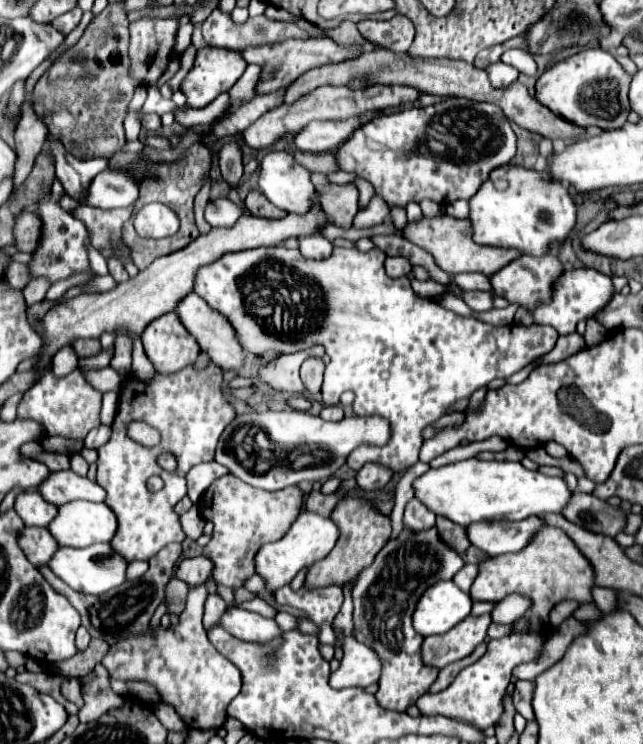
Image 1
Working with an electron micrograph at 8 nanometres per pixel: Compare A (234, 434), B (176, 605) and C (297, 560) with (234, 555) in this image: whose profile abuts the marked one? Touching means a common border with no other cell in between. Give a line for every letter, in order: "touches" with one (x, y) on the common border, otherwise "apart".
A: touches (258, 487)
B: apart
C: touches (274, 541)

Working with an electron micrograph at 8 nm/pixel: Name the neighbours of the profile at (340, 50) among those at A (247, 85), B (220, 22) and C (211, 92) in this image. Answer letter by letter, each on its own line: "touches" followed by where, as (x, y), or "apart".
A: touches (260, 74)
B: touches (276, 42)
C: touches (243, 57)

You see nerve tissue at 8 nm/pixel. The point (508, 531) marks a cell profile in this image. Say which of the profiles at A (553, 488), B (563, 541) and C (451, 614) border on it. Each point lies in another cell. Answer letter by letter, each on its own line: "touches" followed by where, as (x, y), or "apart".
A: touches (501, 520)
B: touches (522, 549)
C: apart

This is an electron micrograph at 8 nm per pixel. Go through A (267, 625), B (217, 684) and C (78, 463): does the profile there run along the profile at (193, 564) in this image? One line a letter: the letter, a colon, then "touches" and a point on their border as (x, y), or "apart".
A: apart
B: touches (196, 585)
C: apart

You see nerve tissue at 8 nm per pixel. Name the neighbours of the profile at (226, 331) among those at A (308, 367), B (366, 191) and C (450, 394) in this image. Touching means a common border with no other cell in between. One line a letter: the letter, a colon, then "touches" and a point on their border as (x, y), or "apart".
A: apart
B: apart
C: touches (221, 315)

